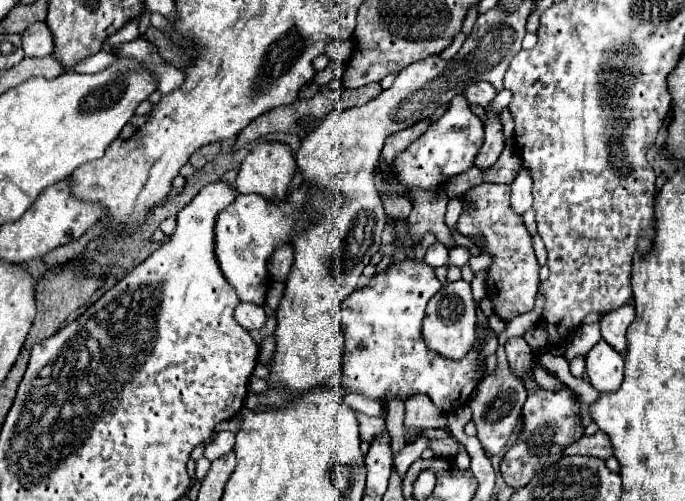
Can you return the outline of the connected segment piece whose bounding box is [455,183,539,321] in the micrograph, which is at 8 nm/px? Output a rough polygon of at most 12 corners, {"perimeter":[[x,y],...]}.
{"perimeter":[[509,185],[463,193],[457,233],[491,255],[503,321],[533,309],[539,263]]}

